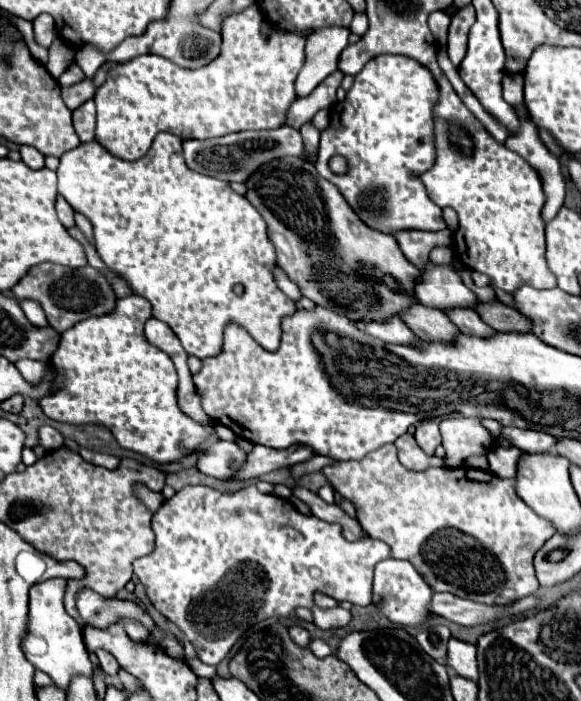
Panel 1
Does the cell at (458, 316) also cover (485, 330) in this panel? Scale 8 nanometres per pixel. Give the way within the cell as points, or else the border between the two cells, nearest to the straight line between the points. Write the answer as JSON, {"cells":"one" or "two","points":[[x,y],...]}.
{"cells":"one","points":[[471,325]]}

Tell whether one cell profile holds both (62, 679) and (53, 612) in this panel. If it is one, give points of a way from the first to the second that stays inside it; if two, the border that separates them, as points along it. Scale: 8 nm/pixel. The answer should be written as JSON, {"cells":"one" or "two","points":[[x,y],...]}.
{"cells":"one","points":[[55,644]]}

